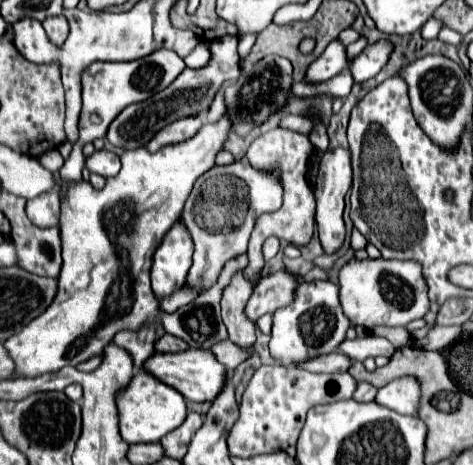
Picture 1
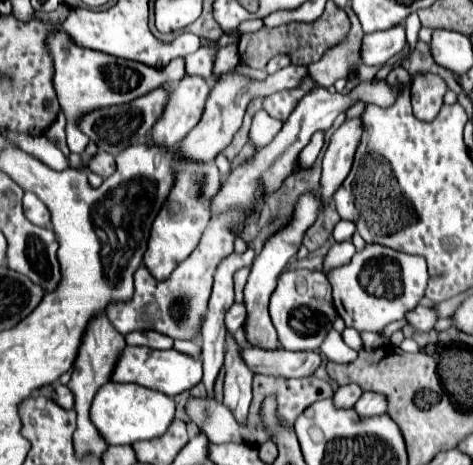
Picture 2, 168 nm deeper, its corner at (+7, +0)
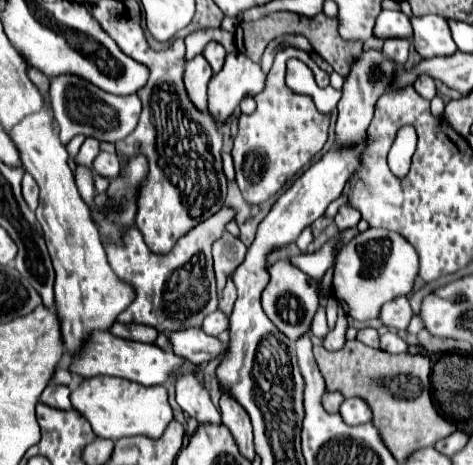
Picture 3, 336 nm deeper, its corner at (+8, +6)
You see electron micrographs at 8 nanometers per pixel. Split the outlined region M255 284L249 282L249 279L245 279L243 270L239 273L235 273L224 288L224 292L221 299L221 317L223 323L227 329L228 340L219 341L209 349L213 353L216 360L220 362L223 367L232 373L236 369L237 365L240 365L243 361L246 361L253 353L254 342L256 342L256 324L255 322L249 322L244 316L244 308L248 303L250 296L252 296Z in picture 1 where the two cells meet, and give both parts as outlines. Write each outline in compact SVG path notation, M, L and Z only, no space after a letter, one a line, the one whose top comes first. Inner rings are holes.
M243 270L235 273L224 288L221 299L221 317L227 329L229 342L249 350L256 342L256 324L244 316L244 308L252 296L255 284L245 279Z
M229 340L219 341L219 343L216 343L209 350L213 353L214 357L216 357L216 360L218 360L223 367L226 367L229 373L232 373L237 365L246 361L253 353L253 348L249 348L249 350L240 349L240 347L229 342Z

